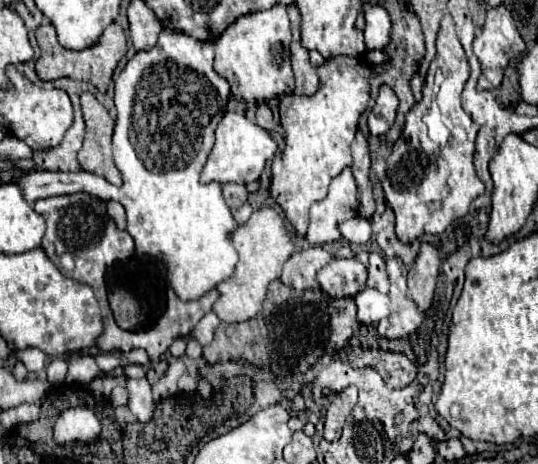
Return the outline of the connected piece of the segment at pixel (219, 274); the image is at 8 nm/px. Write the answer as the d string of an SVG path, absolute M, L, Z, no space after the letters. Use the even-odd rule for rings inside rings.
M162 30L152 50L136 52L128 60L126 68L116 80L116 126L112 136L114 162L122 174L124 184L117 187L104 178L89 172L28 172L18 180L28 202L40 198L86 192L100 200L118 200L126 208L127 232L134 239L136 252L147 256L158 256L164 260L170 284L180 300L194 300L216 288L224 278L234 272L238 254L232 246L232 234L236 222L222 198L222 186L218 182L200 184L200 170L214 146L214 130L226 112L230 98L230 84L214 70L214 44L190 38L176 30Z

